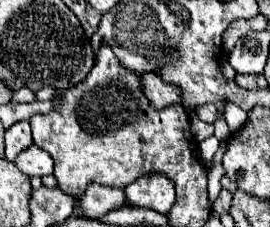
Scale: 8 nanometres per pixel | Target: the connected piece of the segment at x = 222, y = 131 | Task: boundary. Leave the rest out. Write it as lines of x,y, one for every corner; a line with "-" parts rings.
222,112
216,116
214,126
216,126
214,136
216,136
218,140
226,140
226,138
228,138
228,134
230,134
230,128
228,128
228,124
226,124
226,120
224,120
224,114
222,114

